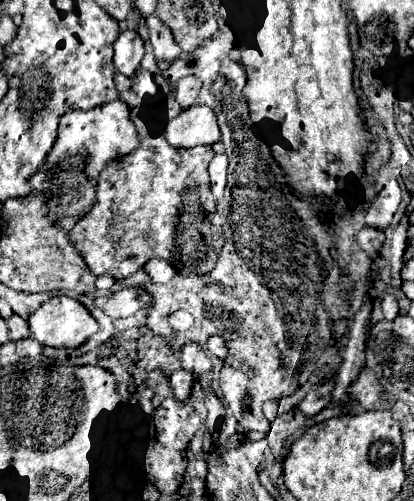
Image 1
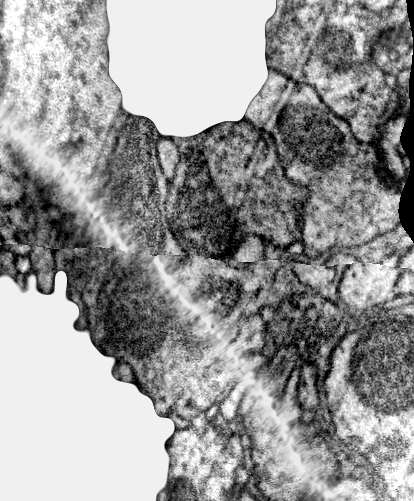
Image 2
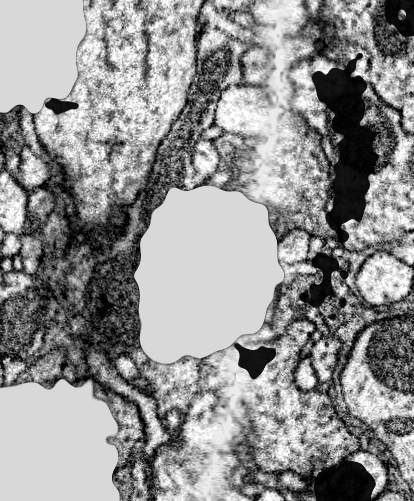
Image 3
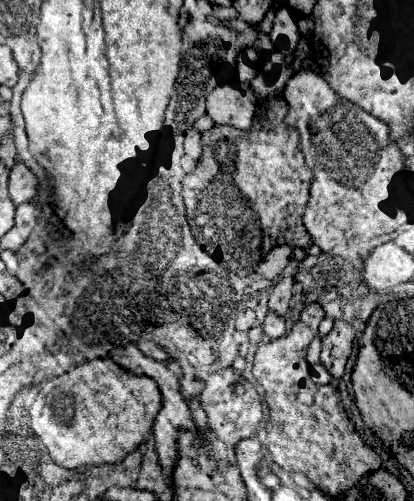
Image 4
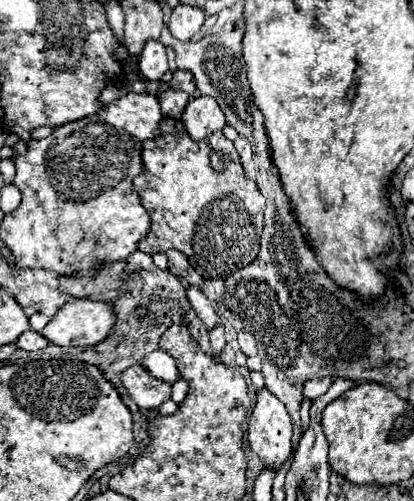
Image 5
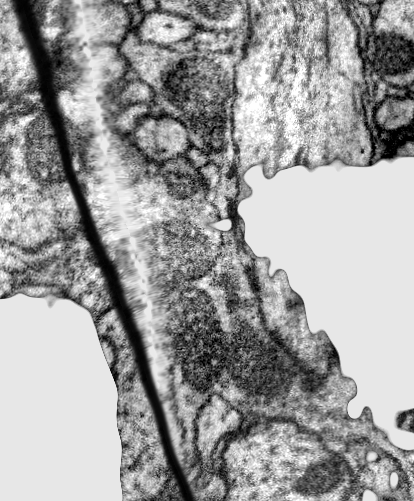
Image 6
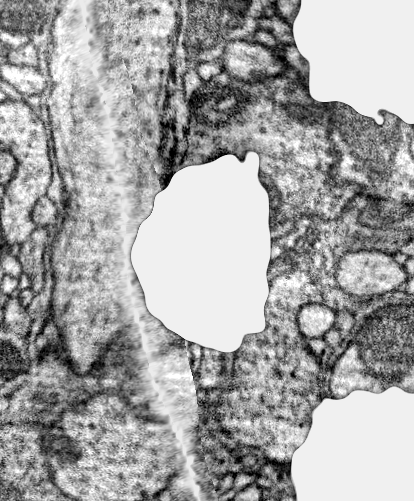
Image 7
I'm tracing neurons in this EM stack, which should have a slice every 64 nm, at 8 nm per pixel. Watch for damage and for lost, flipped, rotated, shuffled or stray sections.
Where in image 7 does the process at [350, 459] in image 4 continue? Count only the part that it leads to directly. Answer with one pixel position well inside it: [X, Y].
[277, 402]

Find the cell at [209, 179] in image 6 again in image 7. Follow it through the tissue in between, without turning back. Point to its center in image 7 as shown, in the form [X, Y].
[192, 82]

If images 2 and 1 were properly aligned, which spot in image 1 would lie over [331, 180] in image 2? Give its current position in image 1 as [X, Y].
[49, 230]

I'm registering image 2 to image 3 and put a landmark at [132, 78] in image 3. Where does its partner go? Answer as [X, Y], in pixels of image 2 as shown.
[77, 73]

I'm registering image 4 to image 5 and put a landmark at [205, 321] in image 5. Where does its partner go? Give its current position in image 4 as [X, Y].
[284, 298]

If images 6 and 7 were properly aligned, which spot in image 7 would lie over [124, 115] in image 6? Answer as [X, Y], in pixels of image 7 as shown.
[278, 49]

